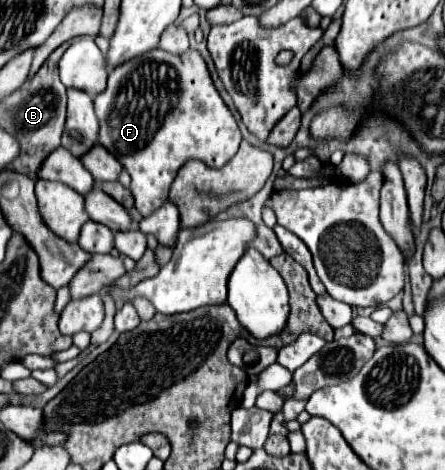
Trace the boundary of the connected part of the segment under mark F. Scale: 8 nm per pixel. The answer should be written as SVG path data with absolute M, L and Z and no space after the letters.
M153 49L151 53L115 67L107 79L107 89L95 97L95 113L101 125L99 143L113 153L131 175L131 193L135 197L135 207L143 217L163 205L177 171L189 159L199 159L211 167L223 167L237 153L241 143L239 125L217 93L207 63L197 49L187 49L187 53L179 55Z

